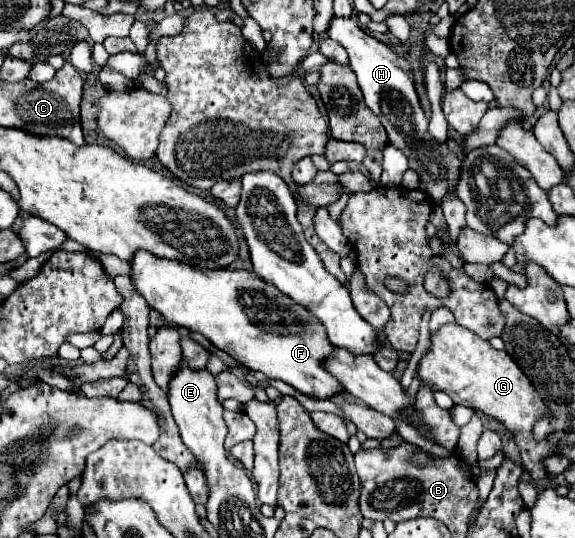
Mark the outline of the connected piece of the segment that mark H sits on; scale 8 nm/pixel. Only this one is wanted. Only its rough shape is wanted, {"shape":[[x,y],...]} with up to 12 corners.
{"shape":[[334,18],[366,106],[436,204],[462,156],[428,134],[412,64]]}

